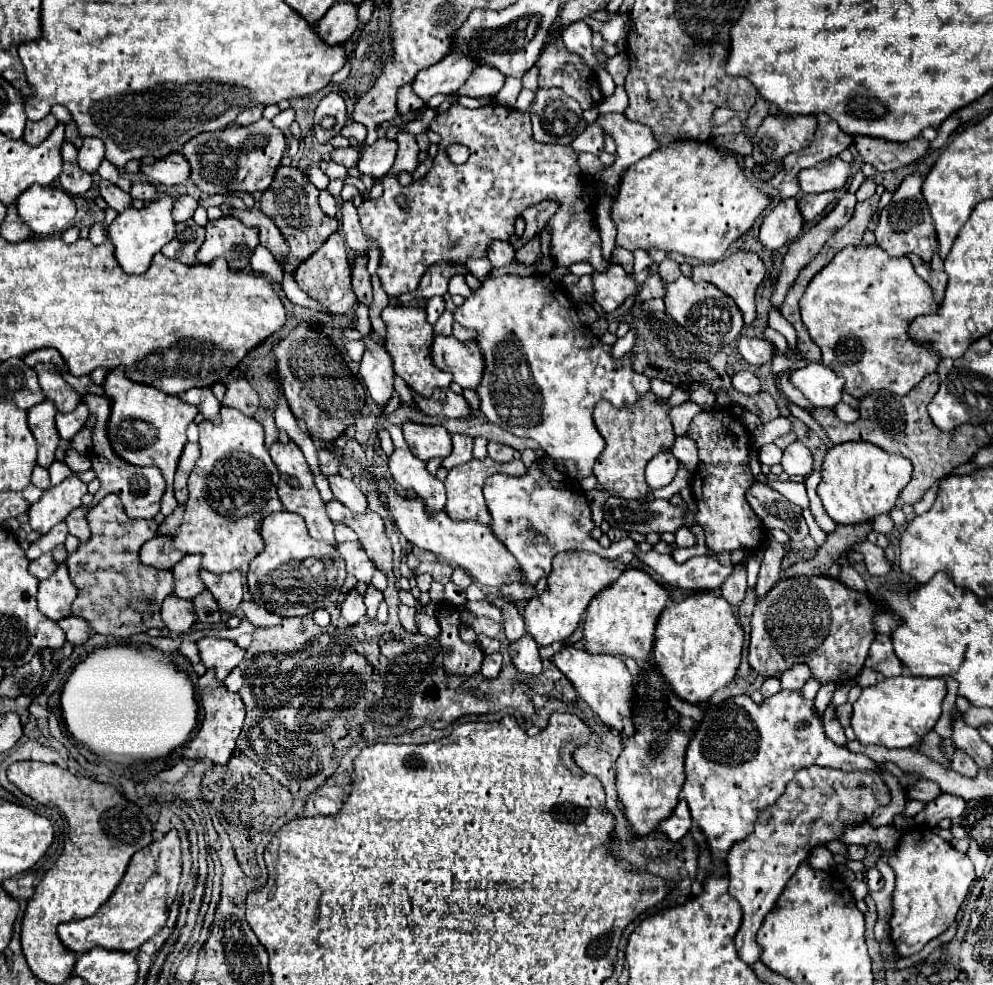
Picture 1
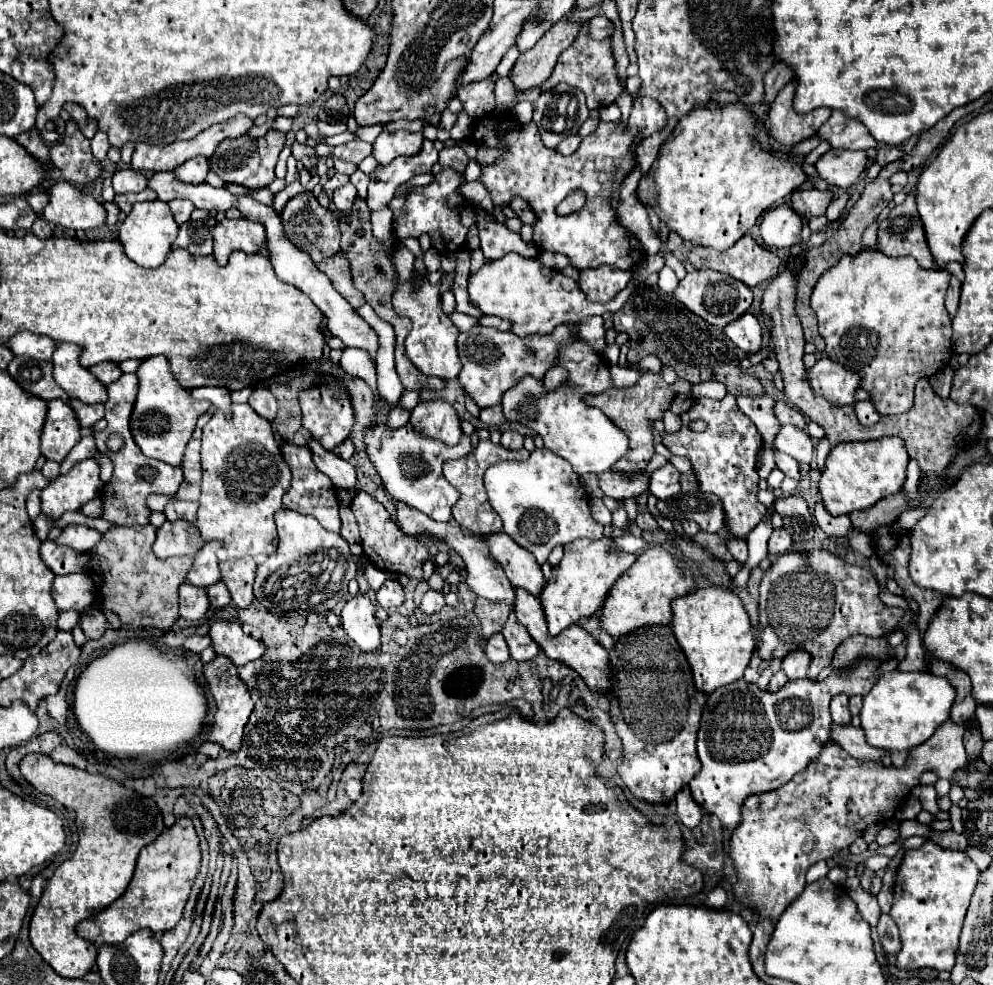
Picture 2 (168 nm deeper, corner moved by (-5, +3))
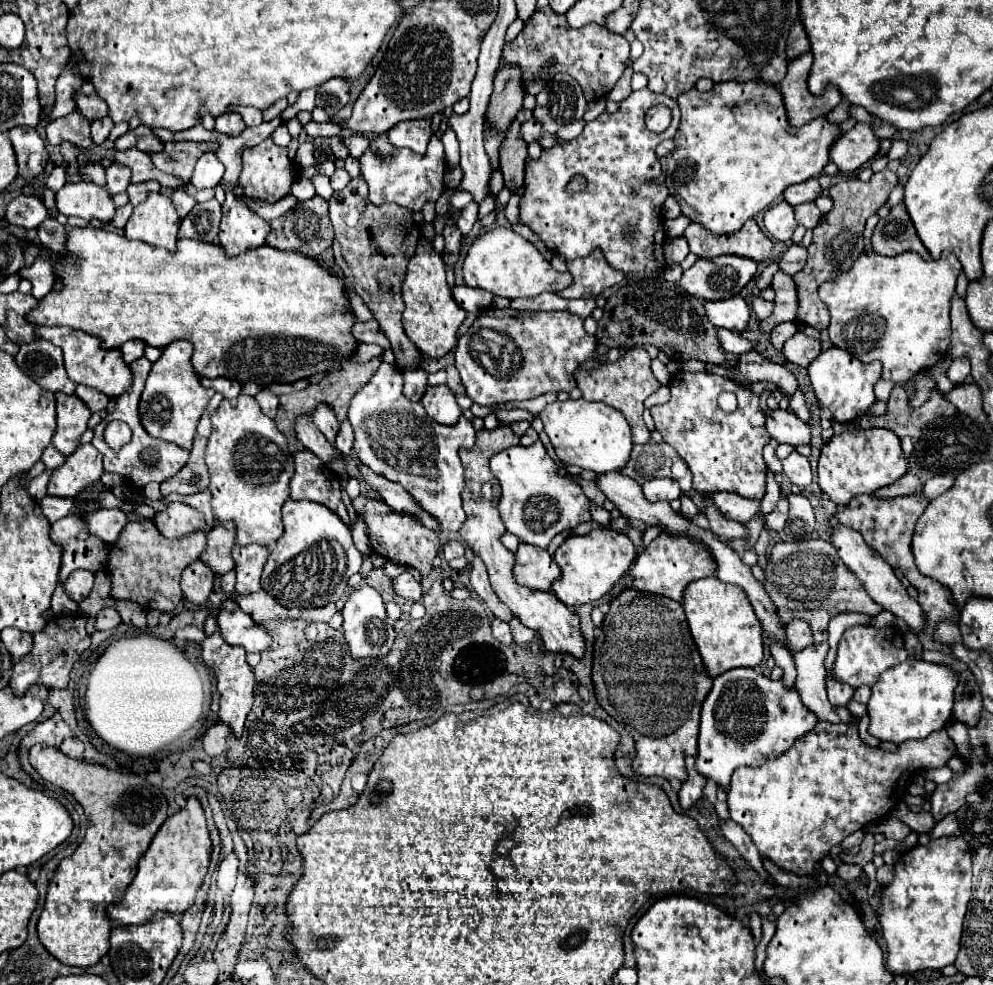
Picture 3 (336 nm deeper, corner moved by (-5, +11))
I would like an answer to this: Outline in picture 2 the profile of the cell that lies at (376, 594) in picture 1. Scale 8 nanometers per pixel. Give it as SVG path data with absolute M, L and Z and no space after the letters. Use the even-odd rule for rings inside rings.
M387 579L387 581L381 585L381 589L377 591L377 605L383 607L383 609L387 609L387 611L401 607L403 599L405 599L405 597L403 597L403 587L401 587L401 583L395 581L395 579Z

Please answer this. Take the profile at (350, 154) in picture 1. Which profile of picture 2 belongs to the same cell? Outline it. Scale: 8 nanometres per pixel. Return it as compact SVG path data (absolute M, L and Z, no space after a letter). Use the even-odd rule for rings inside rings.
M355 139L355 141L349 141L345 145L339 145L339 147L327 147L329 151L327 153L333 153L335 157L343 159L343 161L351 161L355 165L359 165L367 155L371 155L371 143L365 143L361 139Z

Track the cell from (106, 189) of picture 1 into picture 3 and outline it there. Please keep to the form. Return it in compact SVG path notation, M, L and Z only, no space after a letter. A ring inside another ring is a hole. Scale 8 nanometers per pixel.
M145 181L145 183L135 183L135 185L129 185L127 193L129 193L129 199L131 199L131 205L139 205L147 199L149 193L153 191L159 191L161 185L155 183L155 181Z

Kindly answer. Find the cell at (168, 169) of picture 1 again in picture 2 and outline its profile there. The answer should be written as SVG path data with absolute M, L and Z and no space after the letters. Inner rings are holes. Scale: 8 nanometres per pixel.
M199 155L195 159L187 159L187 163L181 163L173 173L185 183L203 183L209 173L209 165L207 159Z

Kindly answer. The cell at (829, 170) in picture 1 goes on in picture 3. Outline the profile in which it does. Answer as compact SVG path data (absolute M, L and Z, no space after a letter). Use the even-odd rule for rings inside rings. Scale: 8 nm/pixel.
M857 123L833 143L831 161L843 173L853 173L879 153L879 141L869 123Z

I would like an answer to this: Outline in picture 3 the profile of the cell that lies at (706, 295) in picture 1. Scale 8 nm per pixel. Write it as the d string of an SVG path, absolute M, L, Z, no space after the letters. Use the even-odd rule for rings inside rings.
M719 255L715 259L699 259L691 269L683 271L679 285L701 301L727 299L741 293L757 271L757 263L739 255Z

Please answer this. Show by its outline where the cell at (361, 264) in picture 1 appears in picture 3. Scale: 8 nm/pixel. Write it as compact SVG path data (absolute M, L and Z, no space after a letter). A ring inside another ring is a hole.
M363 177L351 179L351 183L343 191L331 195L329 219L335 231L335 239L331 243L335 253L335 267L339 267L339 271L347 279L347 285L351 285L371 309L381 331L391 343L397 367L405 367L405 371L417 369L421 353L409 341L401 325L401 313L405 309L401 299L401 283L405 267L421 239L419 223L415 223L411 211L399 207L397 203L385 203L381 207L373 205L367 199L367 183Z

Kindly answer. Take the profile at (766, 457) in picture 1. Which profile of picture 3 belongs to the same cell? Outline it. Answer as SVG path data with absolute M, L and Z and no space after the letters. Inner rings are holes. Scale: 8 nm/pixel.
M793 451L787 459L781 461L783 463L783 471L787 473L787 477L791 479L791 483L799 485L799 487L809 487L811 485L811 465L807 461L807 457L799 455L797 451Z

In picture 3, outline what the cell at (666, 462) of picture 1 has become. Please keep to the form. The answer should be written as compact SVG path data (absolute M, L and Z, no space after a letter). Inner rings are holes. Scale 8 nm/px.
M651 479L645 485L641 485L641 489L645 499L651 503L673 501L681 497L681 489L679 489L679 483L675 483L675 479Z

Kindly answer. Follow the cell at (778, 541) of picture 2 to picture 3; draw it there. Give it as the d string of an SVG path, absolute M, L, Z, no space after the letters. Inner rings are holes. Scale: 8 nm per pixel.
M781 491L781 499L777 503L777 507L765 515L765 523L771 531L781 531L785 527L785 521L787 521L787 511L789 511L789 503L787 503L787 493Z

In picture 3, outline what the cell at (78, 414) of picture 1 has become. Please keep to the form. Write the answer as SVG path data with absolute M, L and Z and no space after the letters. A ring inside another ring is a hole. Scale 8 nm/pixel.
M77 385L77 391L75 395L79 399L85 401L85 405L95 413L95 411L101 411L101 409L107 409L107 403L109 403L109 397L103 395L101 391L95 391L91 387L85 387L85 385Z

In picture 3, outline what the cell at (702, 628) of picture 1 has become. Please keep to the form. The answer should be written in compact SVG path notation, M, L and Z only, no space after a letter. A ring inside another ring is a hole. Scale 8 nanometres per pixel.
M703 577L685 589L683 609L691 635L711 677L735 667L757 667L761 663L765 655L763 629L741 587L723 583L715 577Z

